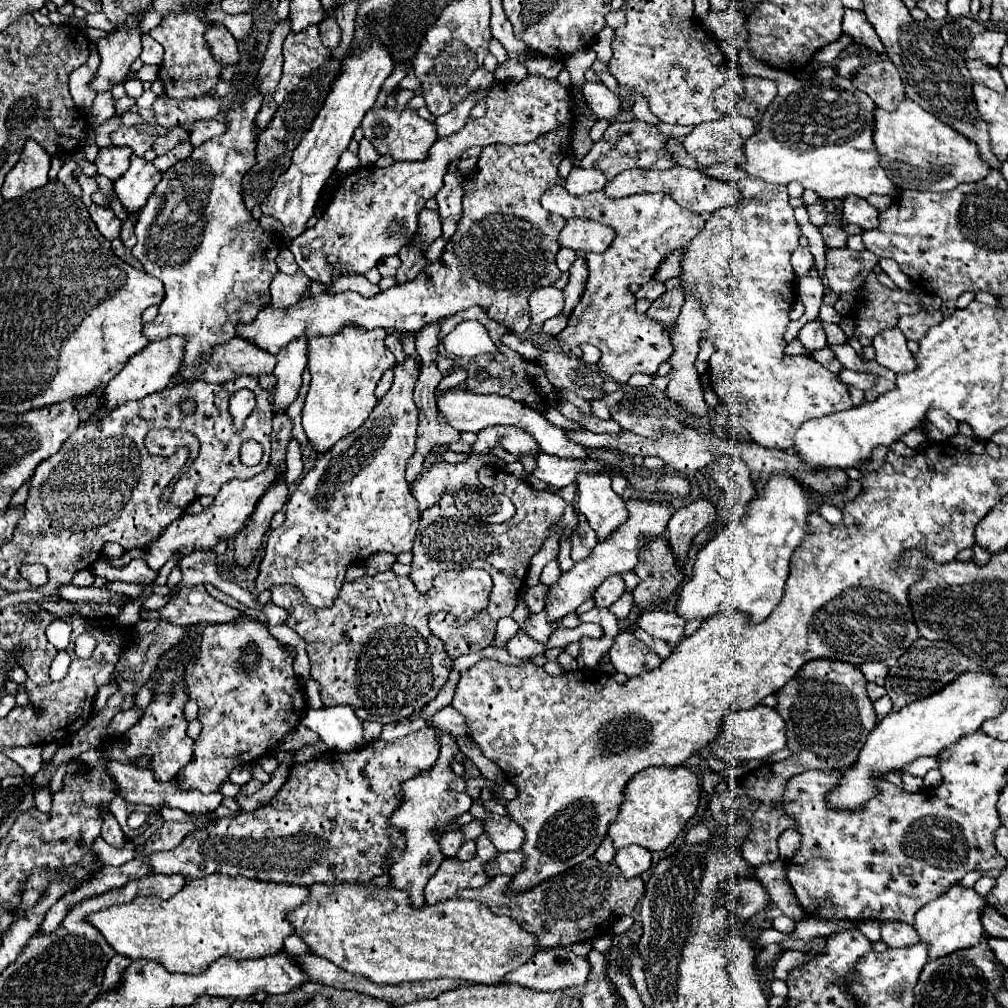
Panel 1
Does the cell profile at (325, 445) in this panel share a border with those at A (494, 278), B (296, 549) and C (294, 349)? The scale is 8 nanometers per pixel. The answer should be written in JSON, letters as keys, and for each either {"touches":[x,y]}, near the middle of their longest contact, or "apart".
{"A":{"touches":[346,328]},"B":{"touches":[353,431]},"C":{"touches":[306,352]}}

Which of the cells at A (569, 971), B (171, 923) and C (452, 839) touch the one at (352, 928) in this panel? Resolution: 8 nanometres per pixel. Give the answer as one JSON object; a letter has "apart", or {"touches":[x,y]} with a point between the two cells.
{"A":{"touches":[518,966]},"B":{"touches":[296,908]},"C":"apart"}

